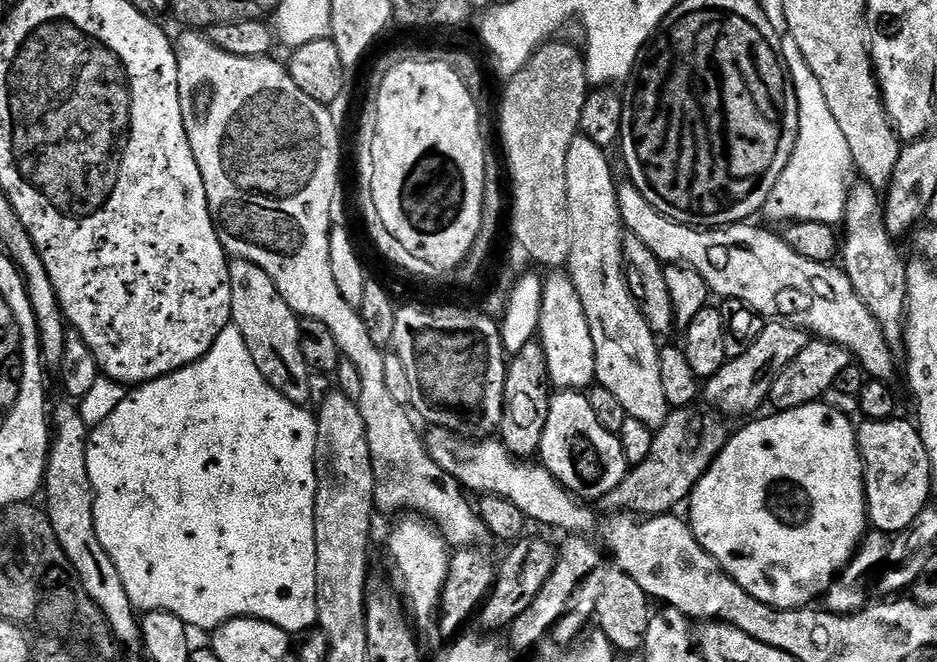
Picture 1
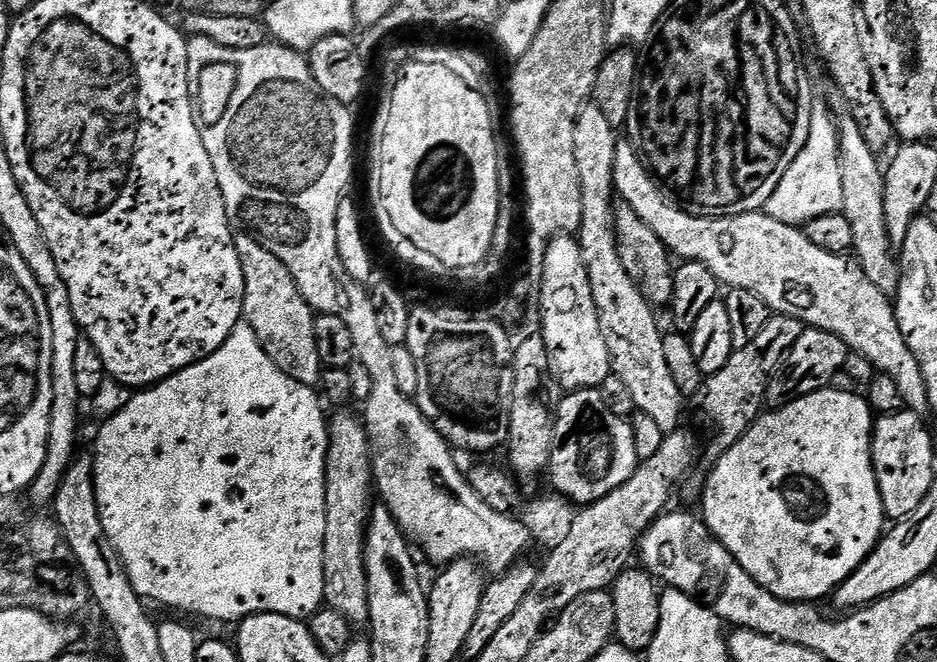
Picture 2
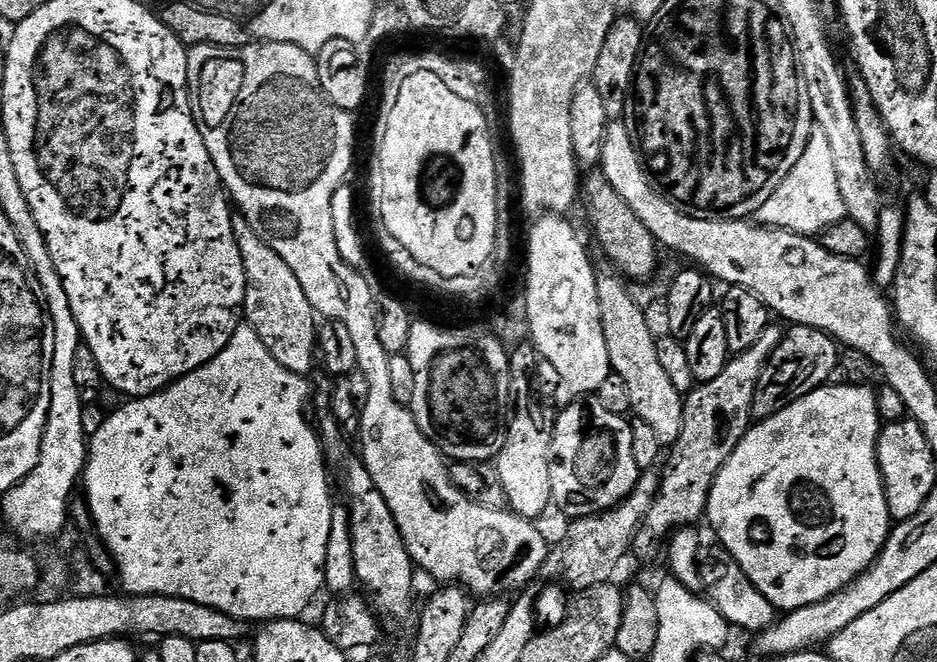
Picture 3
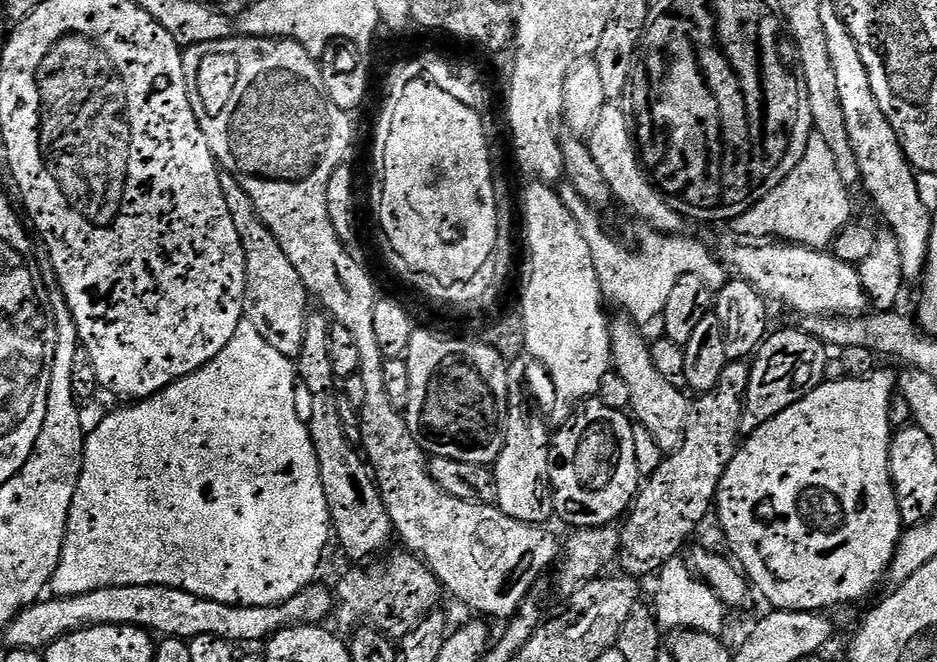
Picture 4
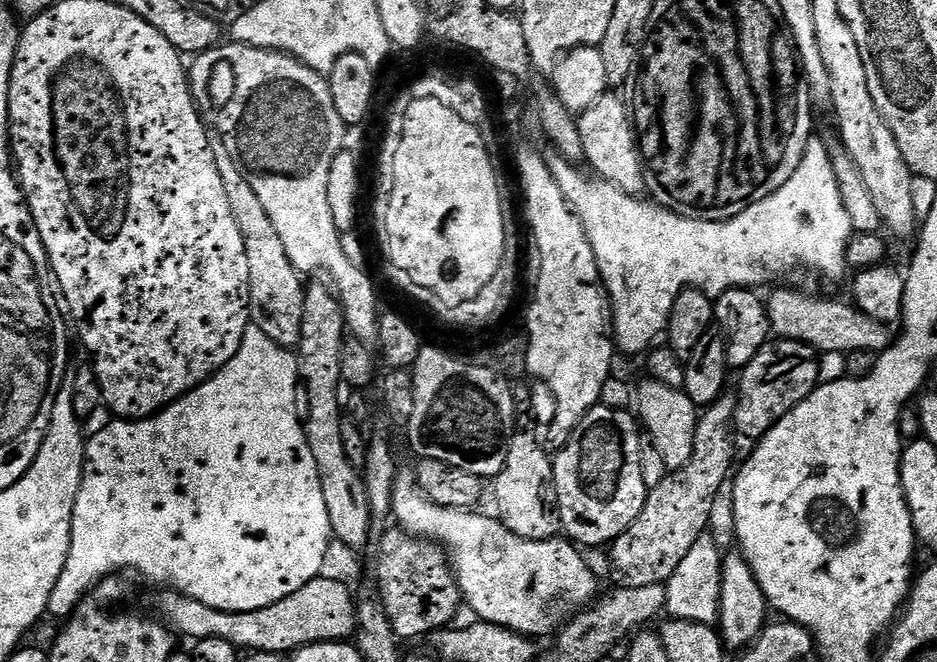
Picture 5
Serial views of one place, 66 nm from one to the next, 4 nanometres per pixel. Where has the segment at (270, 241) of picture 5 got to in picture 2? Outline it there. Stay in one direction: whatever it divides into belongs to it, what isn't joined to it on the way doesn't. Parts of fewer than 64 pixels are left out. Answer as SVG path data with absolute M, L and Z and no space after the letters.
M244 232L235 233L236 249L244 275L243 319L254 330L262 350L266 350L280 370L298 382L319 385L322 365L314 334L316 316L312 307L302 298L286 265L270 254L270 250L266 250L264 243L255 235Z

